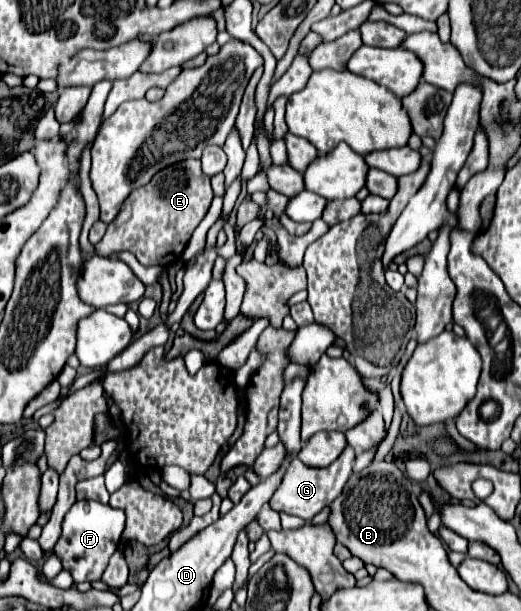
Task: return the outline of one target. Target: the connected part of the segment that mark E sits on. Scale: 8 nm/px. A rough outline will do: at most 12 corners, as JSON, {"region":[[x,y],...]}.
{"region":[[200,160],[126,198],[92,254],[174,264],[206,216]]}

